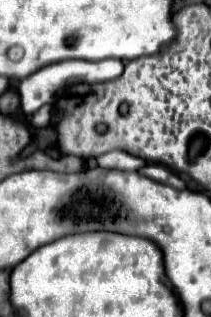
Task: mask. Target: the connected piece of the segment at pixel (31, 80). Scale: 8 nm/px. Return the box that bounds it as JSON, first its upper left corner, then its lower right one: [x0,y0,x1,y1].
[19,60,123,116]

